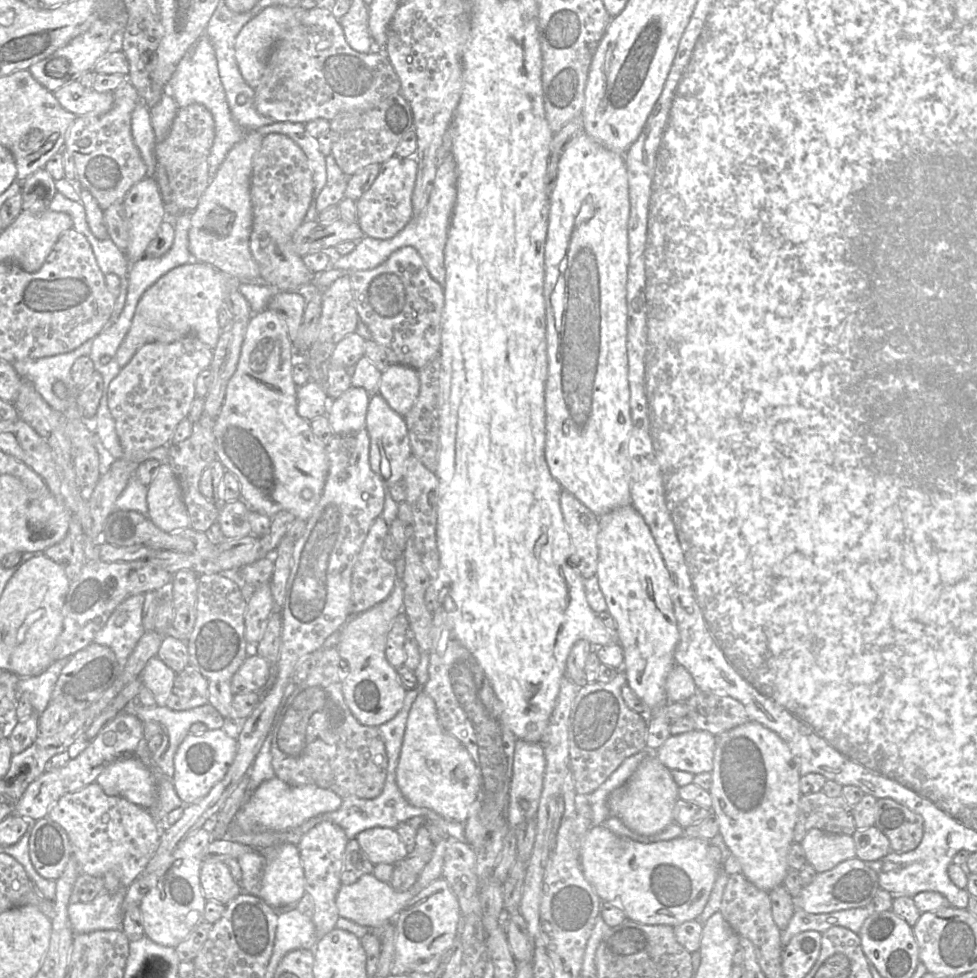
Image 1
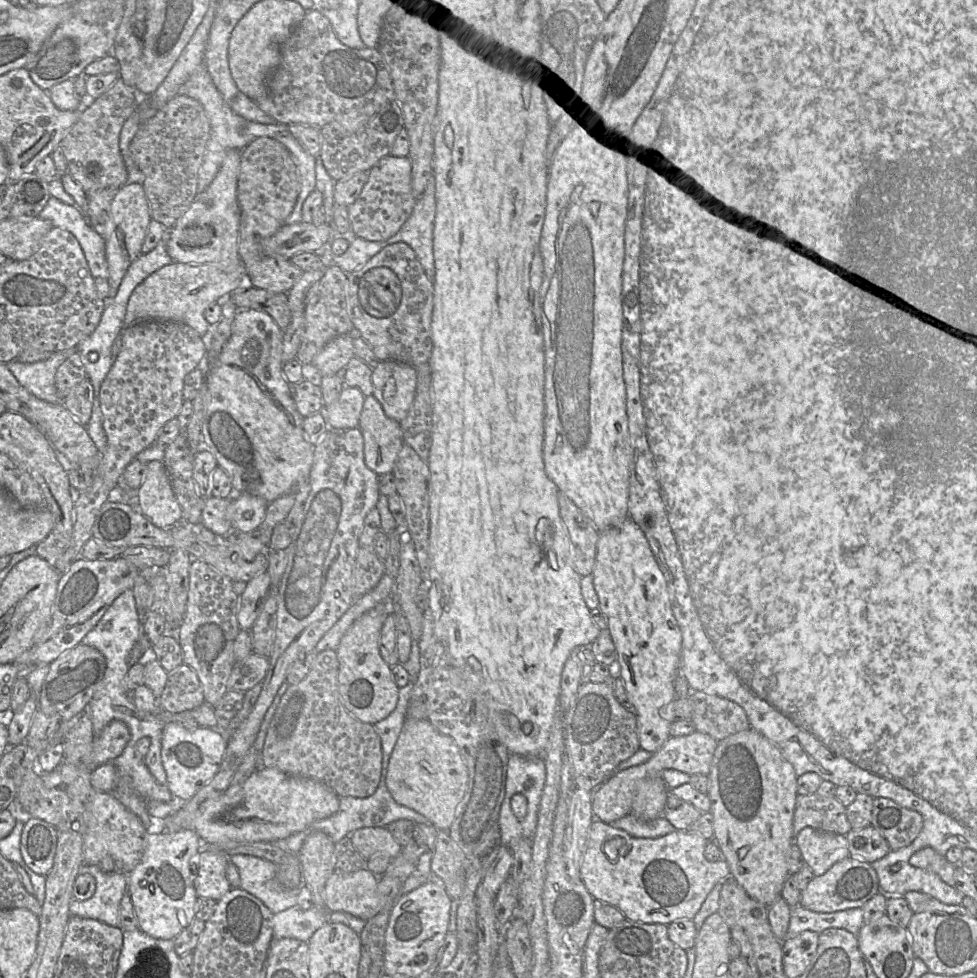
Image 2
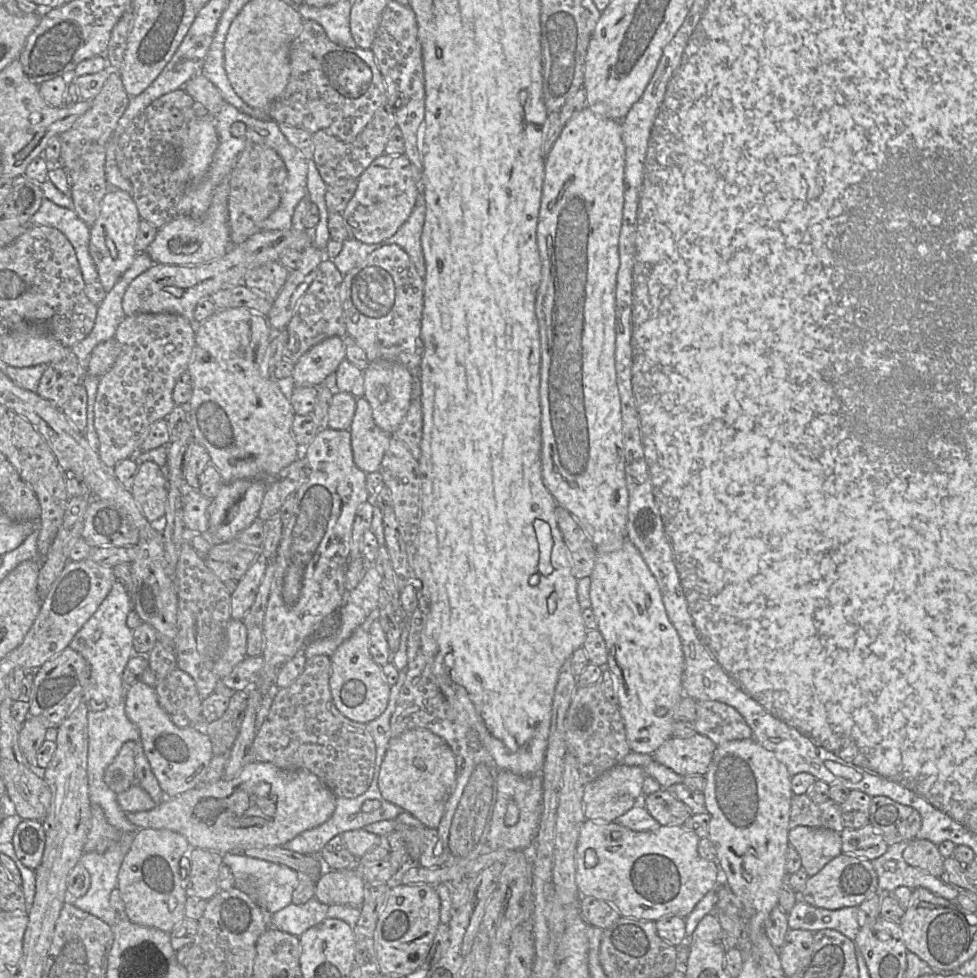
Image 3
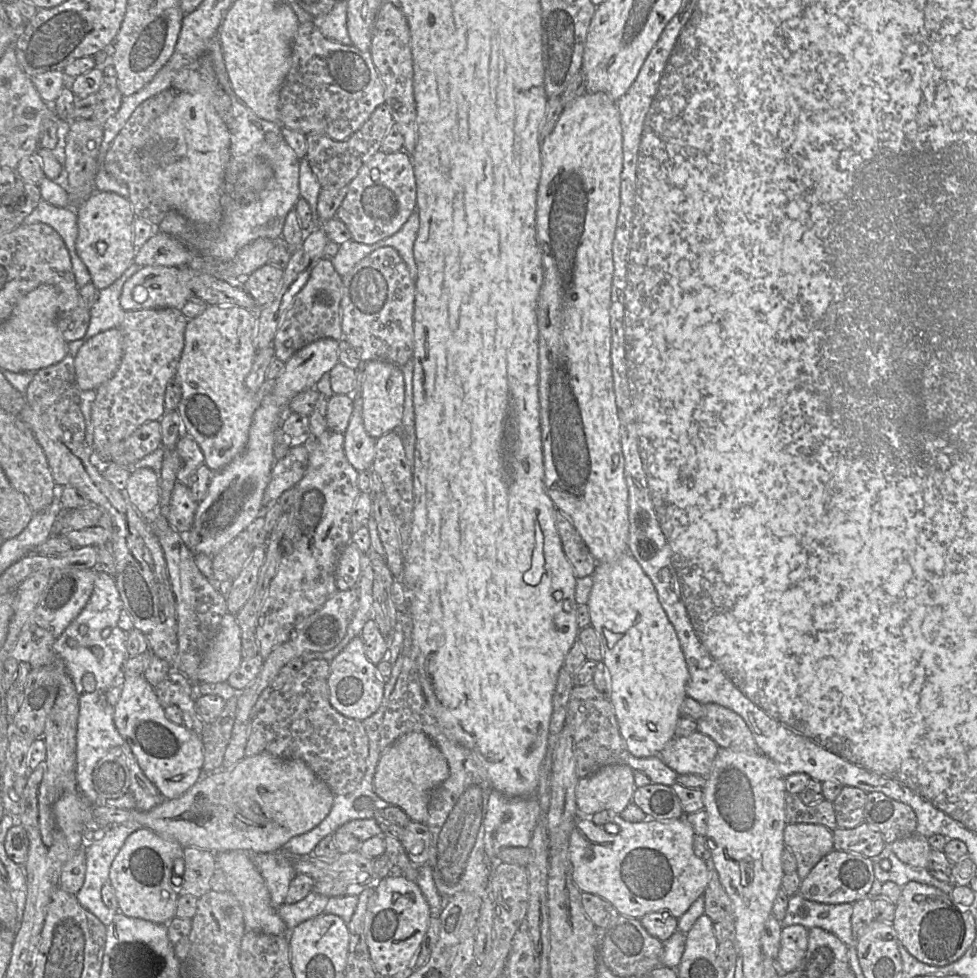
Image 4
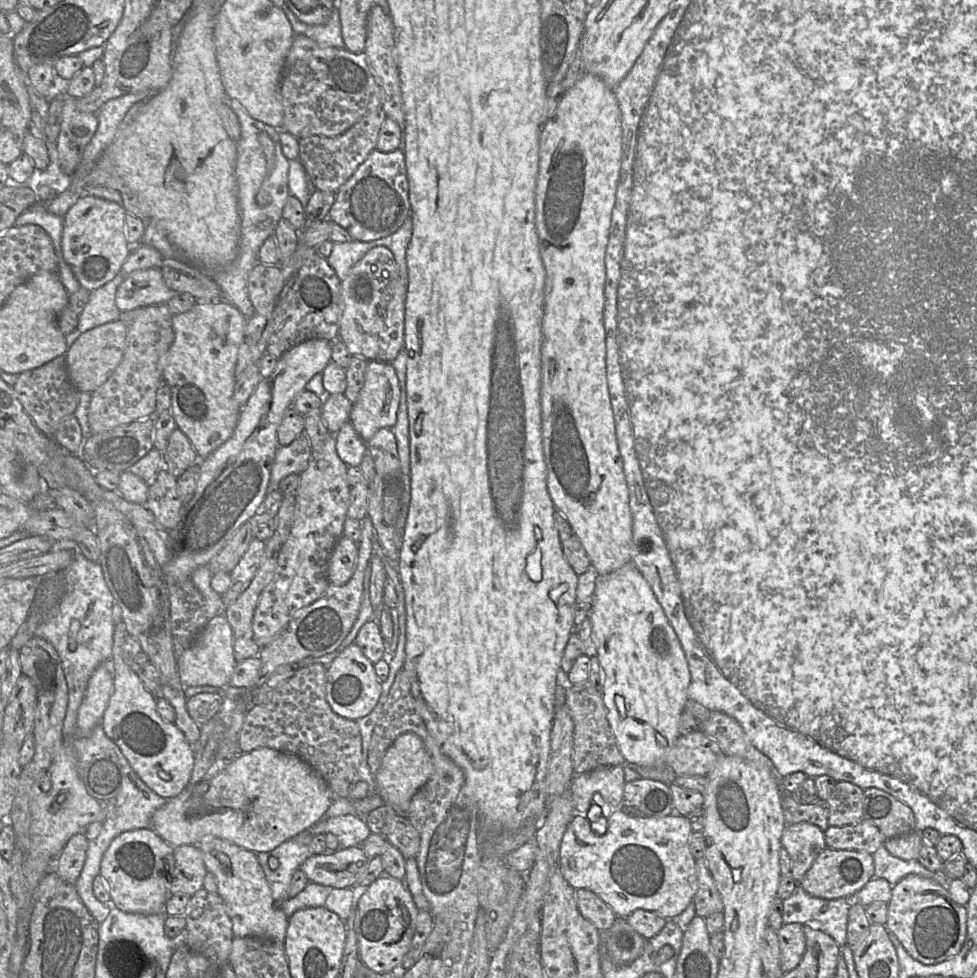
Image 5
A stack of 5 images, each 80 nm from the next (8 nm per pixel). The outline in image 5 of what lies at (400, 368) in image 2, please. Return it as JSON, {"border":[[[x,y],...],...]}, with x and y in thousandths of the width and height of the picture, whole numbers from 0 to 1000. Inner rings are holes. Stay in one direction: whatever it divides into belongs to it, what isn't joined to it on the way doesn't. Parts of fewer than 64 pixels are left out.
{"border":[[[378,369],[374,377],[373,393],[357,426],[357,431],[373,452],[378,451],[387,440],[400,439],[404,435],[409,406],[410,397],[400,371]]]}

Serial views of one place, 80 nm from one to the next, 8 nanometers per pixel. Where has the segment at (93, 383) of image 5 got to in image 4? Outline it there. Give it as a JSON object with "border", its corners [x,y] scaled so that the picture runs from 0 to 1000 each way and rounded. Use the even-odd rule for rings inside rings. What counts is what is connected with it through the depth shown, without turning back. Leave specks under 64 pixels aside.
{"border":[[[114,335],[90,347],[76,365],[77,385],[82,399],[98,399],[121,377],[126,364],[126,345],[122,335]]]}

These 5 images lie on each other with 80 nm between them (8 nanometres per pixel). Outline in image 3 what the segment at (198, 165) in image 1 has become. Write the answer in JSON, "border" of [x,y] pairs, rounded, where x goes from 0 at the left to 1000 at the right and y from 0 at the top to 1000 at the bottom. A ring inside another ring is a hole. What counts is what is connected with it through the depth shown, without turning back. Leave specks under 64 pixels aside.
{"border":[[[179,92],[153,106],[121,141],[119,165],[122,174],[135,188],[134,198],[144,224],[160,233],[185,221],[182,209],[194,187],[177,183],[177,178],[183,169],[187,135],[201,120],[217,119],[187,92]]]}

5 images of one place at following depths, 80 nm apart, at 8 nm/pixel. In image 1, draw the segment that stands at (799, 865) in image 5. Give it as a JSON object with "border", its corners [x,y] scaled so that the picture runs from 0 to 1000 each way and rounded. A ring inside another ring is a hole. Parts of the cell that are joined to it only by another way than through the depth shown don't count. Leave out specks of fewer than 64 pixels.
{"border":[[[831,847],[819,863],[826,881],[837,893],[850,890],[860,881],[876,876],[875,862],[871,854],[851,853]]]}

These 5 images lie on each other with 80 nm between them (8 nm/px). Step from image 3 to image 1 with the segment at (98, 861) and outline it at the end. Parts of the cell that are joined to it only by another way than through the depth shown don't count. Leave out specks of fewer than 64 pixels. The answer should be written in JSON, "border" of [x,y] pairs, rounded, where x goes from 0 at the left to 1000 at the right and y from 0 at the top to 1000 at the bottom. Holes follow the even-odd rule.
{"border":[[[82,893],[77,907],[94,903],[100,910],[98,918],[91,922],[73,922],[70,937],[76,954],[92,954],[97,951],[126,951],[125,925],[130,908],[124,905],[118,913],[113,913],[106,905],[105,897]]]}

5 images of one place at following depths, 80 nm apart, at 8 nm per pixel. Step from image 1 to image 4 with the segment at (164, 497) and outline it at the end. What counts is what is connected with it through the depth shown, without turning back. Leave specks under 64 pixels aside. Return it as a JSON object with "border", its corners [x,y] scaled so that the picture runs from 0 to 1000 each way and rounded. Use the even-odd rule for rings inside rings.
{"border":[[[155,479],[134,483],[129,502],[138,520],[153,534],[164,528],[164,490]]]}

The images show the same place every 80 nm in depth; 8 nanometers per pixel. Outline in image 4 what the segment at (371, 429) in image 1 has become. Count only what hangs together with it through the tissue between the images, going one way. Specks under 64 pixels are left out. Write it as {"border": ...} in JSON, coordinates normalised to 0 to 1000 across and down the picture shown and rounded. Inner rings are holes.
{"border":[[[369,407],[361,409],[361,422],[352,442],[351,459],[355,470],[365,482],[377,482],[384,466],[385,449],[377,445],[373,438]]]}

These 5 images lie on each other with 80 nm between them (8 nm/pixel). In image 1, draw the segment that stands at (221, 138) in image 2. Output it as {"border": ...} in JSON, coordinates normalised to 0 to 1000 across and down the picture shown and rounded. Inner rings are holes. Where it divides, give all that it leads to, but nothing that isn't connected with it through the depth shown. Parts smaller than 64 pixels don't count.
{"border":[[[207,36],[182,63],[179,73],[171,85],[172,96],[177,99],[183,110],[204,106],[217,118],[219,124],[219,142],[212,167],[215,184],[230,163],[233,154],[251,139],[238,122],[230,99],[219,49],[211,36]]]}

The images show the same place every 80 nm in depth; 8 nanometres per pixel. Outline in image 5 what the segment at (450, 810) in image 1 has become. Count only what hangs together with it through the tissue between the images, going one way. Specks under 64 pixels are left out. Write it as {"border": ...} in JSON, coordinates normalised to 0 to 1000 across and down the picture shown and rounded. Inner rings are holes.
{"border":[[[423,748],[409,751],[392,772],[385,791],[385,811],[396,823],[416,830],[422,815],[439,798],[443,787],[441,774],[432,756]]]}

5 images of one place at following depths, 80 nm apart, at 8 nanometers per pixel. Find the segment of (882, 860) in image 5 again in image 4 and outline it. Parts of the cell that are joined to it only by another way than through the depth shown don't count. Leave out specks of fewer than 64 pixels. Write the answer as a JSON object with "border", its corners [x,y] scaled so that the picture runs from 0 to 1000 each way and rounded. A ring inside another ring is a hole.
{"border":[[[907,862],[902,872],[890,878],[894,882],[896,899],[901,903],[912,901],[925,907],[933,901],[942,902],[958,907],[973,916],[976,905],[957,898],[949,888],[934,887],[924,882],[914,871],[912,863]],[[904,878],[909,878],[912,881],[910,891],[905,891],[902,888],[901,880]]]}

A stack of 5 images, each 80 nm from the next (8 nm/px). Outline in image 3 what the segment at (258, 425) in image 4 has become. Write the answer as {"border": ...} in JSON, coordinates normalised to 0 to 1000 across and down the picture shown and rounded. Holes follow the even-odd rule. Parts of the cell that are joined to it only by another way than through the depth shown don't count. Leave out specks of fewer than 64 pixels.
{"border":[[[338,345],[320,354],[301,372],[301,396],[327,395],[353,368],[351,346]],[[244,490],[229,494],[213,518],[214,536],[206,548],[216,557],[231,555],[240,552],[243,547],[265,531],[265,522],[273,494],[268,491]]]}

